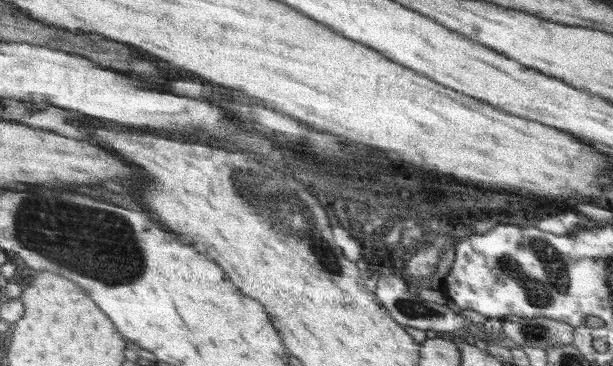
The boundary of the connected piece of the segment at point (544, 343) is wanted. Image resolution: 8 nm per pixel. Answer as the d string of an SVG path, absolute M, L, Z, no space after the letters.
M550 317L514 318L503 320L500 331L503 337L515 342L519 348L533 347L541 350L572 345L574 327L567 321Z

